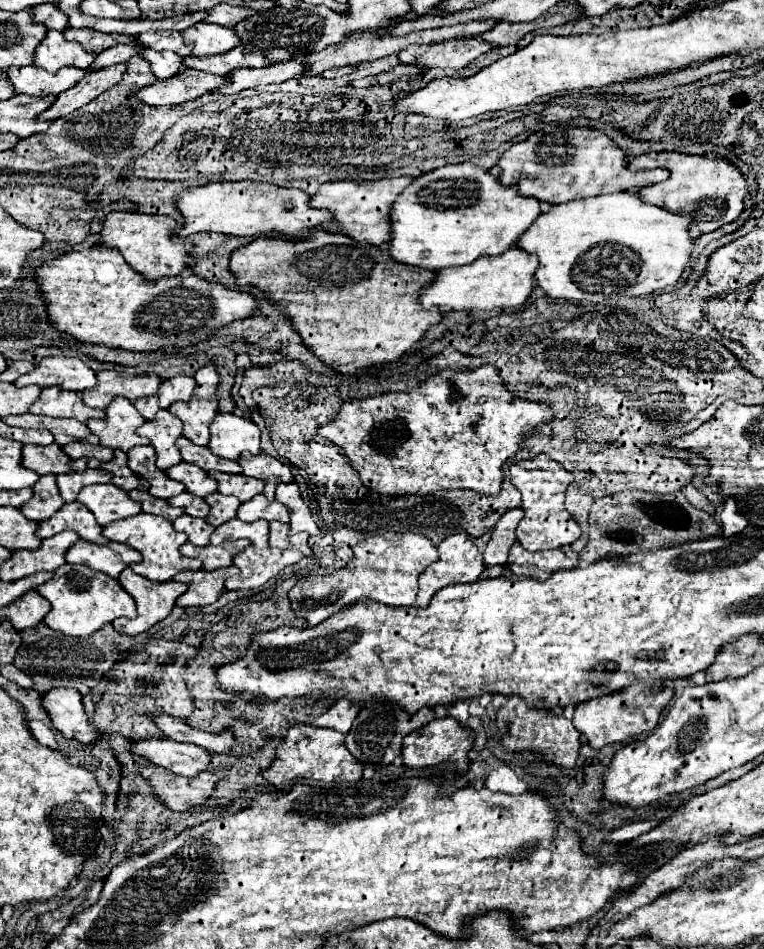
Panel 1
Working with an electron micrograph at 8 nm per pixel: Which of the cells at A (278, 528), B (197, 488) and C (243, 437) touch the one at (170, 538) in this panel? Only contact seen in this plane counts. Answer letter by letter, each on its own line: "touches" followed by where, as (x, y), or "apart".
A: apart
B: apart
C: apart

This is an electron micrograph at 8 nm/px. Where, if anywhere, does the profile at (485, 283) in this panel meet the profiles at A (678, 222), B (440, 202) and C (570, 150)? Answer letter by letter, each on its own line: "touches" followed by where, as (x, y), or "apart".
A: touches (536, 259)
B: touches (475, 259)
C: apart

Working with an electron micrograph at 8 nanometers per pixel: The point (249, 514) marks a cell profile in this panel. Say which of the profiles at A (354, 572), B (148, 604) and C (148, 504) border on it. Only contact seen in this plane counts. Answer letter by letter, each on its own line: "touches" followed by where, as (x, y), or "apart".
A: apart
B: apart
C: apart

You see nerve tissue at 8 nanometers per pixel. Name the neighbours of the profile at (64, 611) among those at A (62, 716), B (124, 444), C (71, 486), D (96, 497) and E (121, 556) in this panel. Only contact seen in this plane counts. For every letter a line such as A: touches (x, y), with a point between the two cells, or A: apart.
A: apart
B: apart
C: apart
D: apart
E: touches (93, 568)

